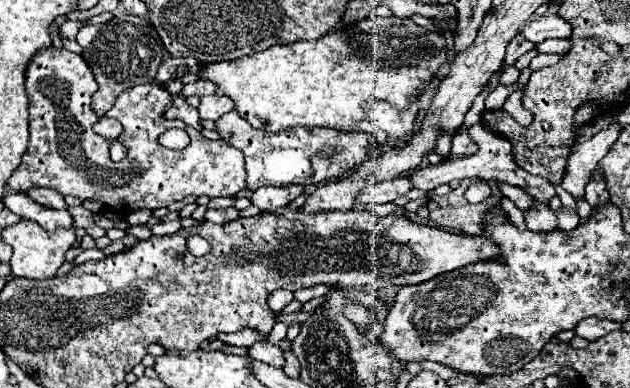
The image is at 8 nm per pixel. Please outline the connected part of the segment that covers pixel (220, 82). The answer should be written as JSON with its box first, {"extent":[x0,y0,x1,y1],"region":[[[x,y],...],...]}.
{"extent":[201,17,447,133],"region":[[[371,17],[355,23],[349,29],[327,33],[317,41],[297,41],[291,45],[275,45],[261,53],[225,61],[207,63],[201,69],[201,77],[217,85],[217,93],[227,95],[235,103],[235,111],[253,127],[277,133],[295,125],[303,127],[339,127],[347,131],[361,131],[365,119],[365,103],[369,97],[389,101],[393,107],[403,109],[409,105],[409,97],[423,91],[425,83],[447,61],[445,37],[435,35],[411,19],[399,17]]]}

